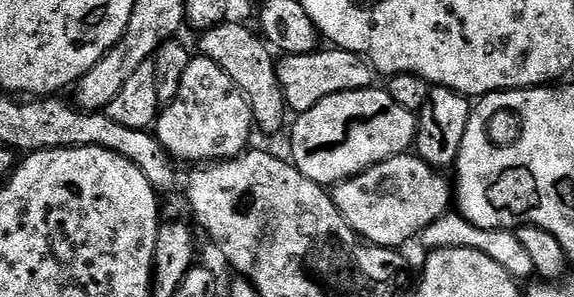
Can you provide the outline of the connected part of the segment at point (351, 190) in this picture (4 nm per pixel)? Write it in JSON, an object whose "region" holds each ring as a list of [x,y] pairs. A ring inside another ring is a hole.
{"region":[[[413,152],[401,153],[398,157],[384,159],[364,172],[340,181],[333,186],[332,196],[340,215],[352,227],[352,231],[362,238],[363,242],[371,245],[382,245],[386,249],[398,249],[405,241],[417,238],[437,217],[442,217],[452,209],[452,185],[446,181],[441,172],[433,169],[428,162]]]}

